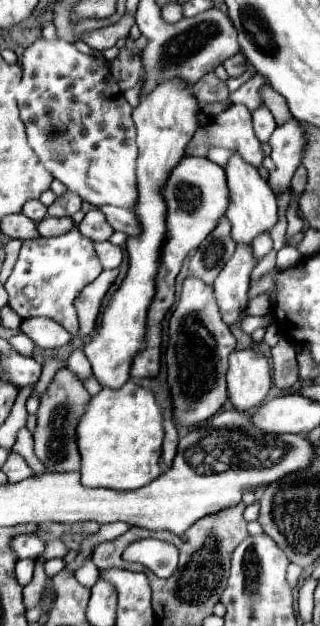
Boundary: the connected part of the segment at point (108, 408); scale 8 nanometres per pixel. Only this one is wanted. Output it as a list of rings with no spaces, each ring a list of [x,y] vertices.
[[[126,382],[118,390],[102,388],[90,398],[78,426],[76,446],[80,452],[80,482],[88,488],[140,488],[160,476],[162,412],[152,390]]]

